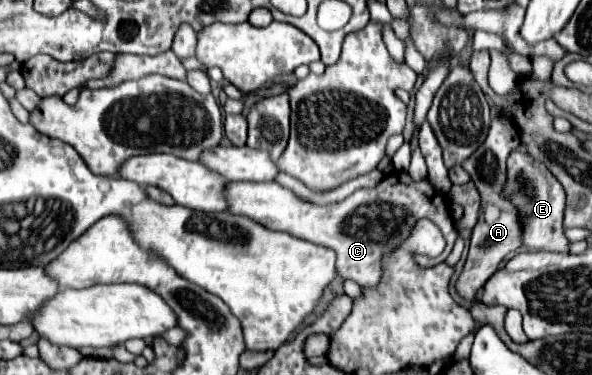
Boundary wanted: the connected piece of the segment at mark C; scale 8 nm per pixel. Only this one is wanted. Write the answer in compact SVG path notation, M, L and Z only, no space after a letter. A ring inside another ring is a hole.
M405 172L387 174L375 188L361 188L343 202L325 206L303 202L277 182L227 182L227 206L231 206L231 214L243 214L269 230L281 230L335 250L337 274L341 278L355 280L359 286L375 286L379 282L383 252L395 250L395 246L409 236L409 230L419 218L433 220L443 232L447 246L437 258L415 256L417 264L431 266L445 262L457 238L457 228L449 216L447 200L435 192L429 180L415 182Z

